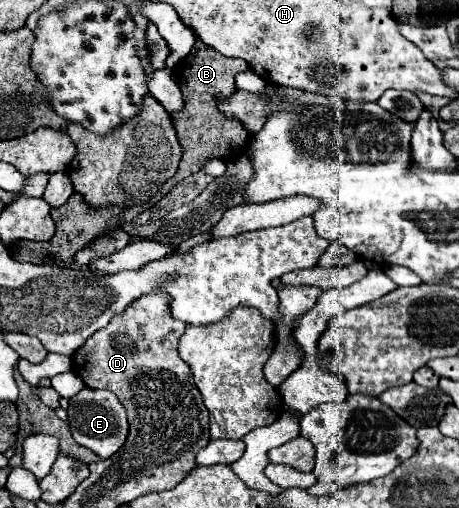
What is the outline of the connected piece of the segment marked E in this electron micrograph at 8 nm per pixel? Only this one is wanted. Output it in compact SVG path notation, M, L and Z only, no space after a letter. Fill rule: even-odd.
M83 388L75 398L69 400L67 408L67 424L71 428L71 434L77 444L93 450L99 458L109 458L113 456L125 442L127 438L127 416L125 408L117 400L117 396L109 390L93 390L93 388Z

